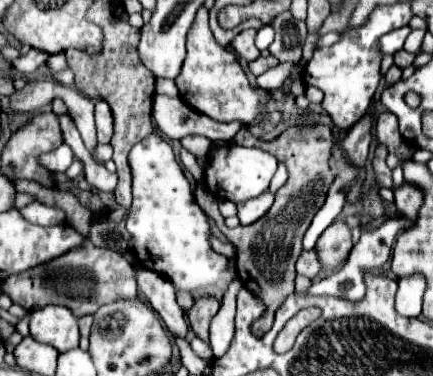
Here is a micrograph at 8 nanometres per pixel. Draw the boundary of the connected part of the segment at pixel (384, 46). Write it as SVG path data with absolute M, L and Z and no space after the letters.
M399 27L399 29L395 29L395 31L391 31L391 33L387 33L387 35L383 35L381 37L381 53L383 55L387 55L387 53L397 53L401 47L403 47L403 43L405 43L405 39L407 39L407 35L411 33L411 27Z

